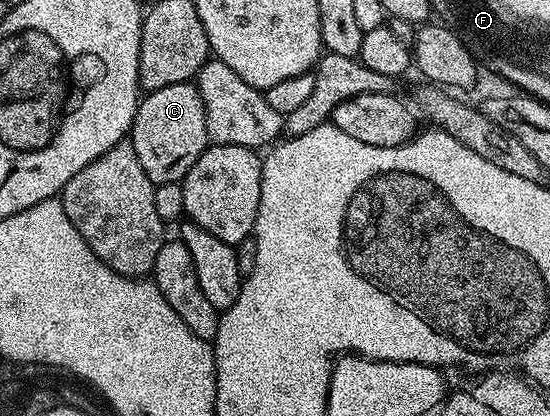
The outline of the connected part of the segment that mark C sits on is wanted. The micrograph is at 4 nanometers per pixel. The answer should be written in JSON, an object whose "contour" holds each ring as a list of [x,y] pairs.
{"contour":[[[189,81],[178,85],[166,85],[157,91],[147,92],[141,98],[136,116],[132,122],[130,142],[134,145],[134,153],[138,153],[138,161],[142,169],[146,169],[146,177],[154,184],[180,183],[186,173],[202,157],[202,153],[210,146],[206,129],[206,109],[202,105],[202,97],[198,93],[195,82]]]}

